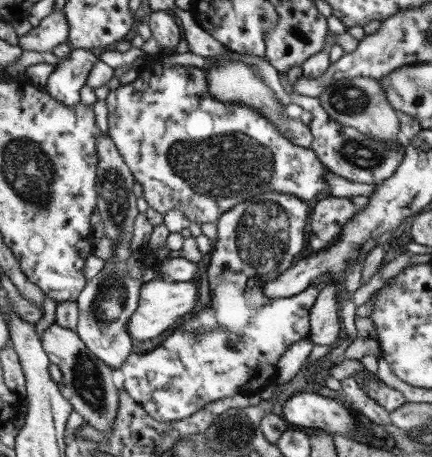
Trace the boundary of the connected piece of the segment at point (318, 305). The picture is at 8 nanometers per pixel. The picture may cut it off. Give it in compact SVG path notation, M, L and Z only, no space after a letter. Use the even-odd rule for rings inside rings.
M323 288L307 314L308 338L313 345L329 345L339 334L339 314L337 314L337 300L335 290Z

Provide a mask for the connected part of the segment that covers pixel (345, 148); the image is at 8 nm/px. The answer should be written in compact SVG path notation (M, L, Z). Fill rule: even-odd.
M282 87L277 93L284 102L295 102L302 109L313 114L313 119L309 121L308 126L312 134L308 147L322 161L322 165L335 176L341 176L341 178L358 183L377 184L391 176L395 168L399 166L400 160L403 160L407 140L399 145L389 145L385 141L365 138L365 134L331 119L326 109L319 104L318 97L301 96L301 94L295 94L295 92Z

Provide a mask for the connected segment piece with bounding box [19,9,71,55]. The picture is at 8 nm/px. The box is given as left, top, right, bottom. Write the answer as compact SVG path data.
M55 10L44 18L39 25L20 37L21 48L33 55L45 50L52 51L69 40L71 25L64 10Z

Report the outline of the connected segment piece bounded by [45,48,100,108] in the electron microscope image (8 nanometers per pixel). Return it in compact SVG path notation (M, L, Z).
M75 48L69 58L61 59L55 65L55 72L49 77L46 91L67 106L81 102L81 88L88 82L91 69L100 61L100 52Z

